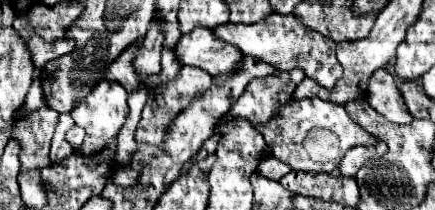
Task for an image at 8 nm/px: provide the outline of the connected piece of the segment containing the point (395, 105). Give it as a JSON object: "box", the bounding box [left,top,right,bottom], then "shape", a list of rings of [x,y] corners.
{"box":[368,68,412,125],"shape":[[[385,68],[378,69],[368,83],[368,103],[372,109],[376,109],[382,117],[386,117],[392,123],[410,125],[412,121],[394,77]]]}

